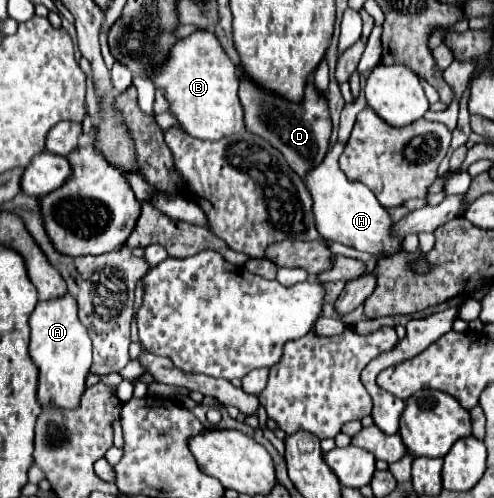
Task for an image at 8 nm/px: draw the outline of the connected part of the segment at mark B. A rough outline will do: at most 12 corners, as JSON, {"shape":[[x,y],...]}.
{"shape":[[216,34],[148,72],[190,136],[244,130],[238,72]]}

